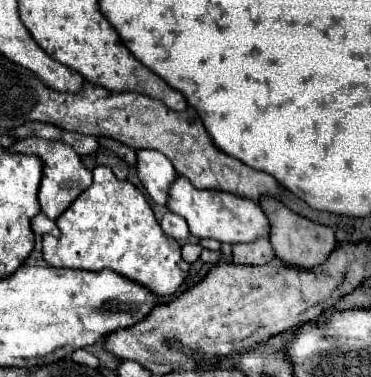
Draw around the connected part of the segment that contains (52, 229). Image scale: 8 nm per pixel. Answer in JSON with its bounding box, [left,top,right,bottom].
[32,212,58,236]

